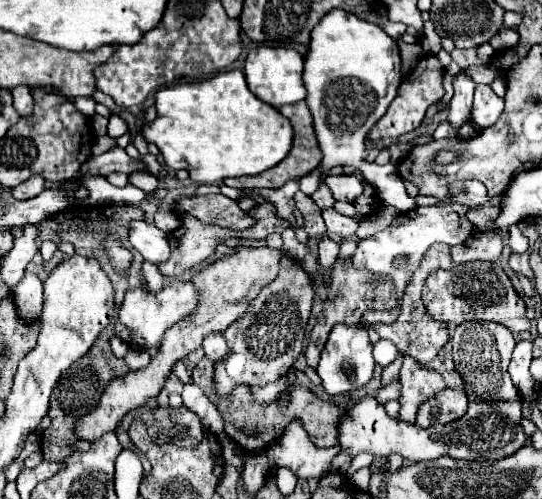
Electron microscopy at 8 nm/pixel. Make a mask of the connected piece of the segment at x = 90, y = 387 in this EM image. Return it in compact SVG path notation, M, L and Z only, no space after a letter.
M99 336L95 340L95 344L91 346L91 350L85 356L81 356L77 362L73 362L69 366L69 370L65 370L61 374L61 378L51 394L51 406L49 406L51 426L43 432L43 438L41 438L41 452L43 452L45 460L59 462L59 460L65 460L71 454L75 454L73 444L79 442L79 438L75 434L79 418L85 416L89 410L93 410L93 406L99 402L101 394L105 392L107 384L113 378L123 376L127 372L129 372L129 368L125 366L125 362L111 352L109 336Z

